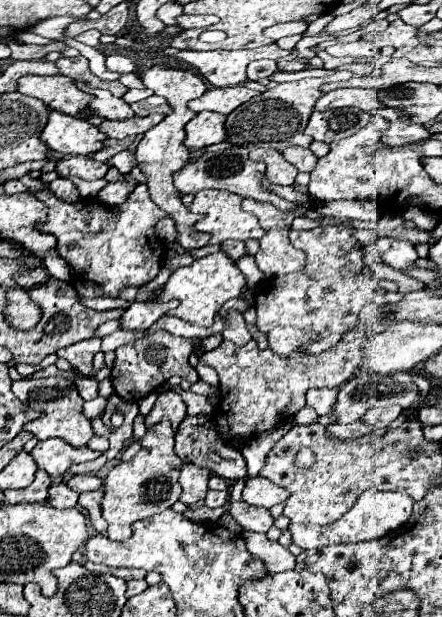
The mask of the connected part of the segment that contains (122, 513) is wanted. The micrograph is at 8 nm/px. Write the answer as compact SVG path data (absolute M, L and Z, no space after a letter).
M164 420L150 426L144 438L140 438L140 452L130 462L122 462L114 466L104 480L102 518L108 522L110 540L130 538L132 524L136 520L144 520L154 514L160 514L178 500L180 466L182 460L174 452L174 430L170 422Z

